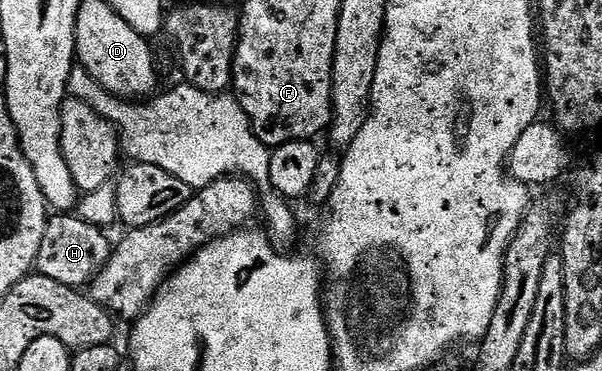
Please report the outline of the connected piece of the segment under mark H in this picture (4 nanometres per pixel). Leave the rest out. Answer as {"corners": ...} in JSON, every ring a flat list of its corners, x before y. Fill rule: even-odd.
{"corners":[[52,214,48,217,46,234,42,234,42,246,38,246,38,258,36,259,35,271,46,278,54,278,54,282,62,282,62,286,83,289,91,285,100,267,107,262,112,255,113,245,108,244,105,229,95,228,93,224,88,224,81,220,76,214]]}

